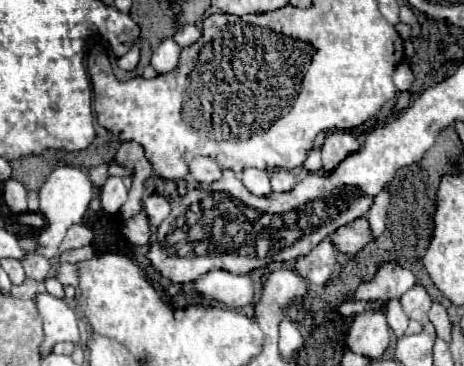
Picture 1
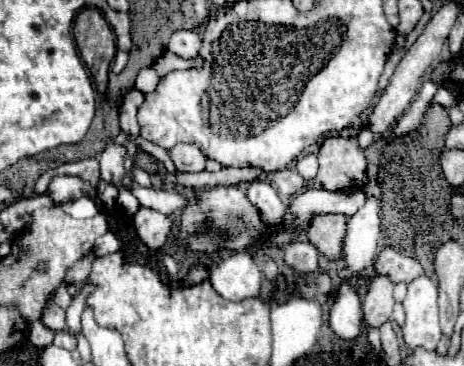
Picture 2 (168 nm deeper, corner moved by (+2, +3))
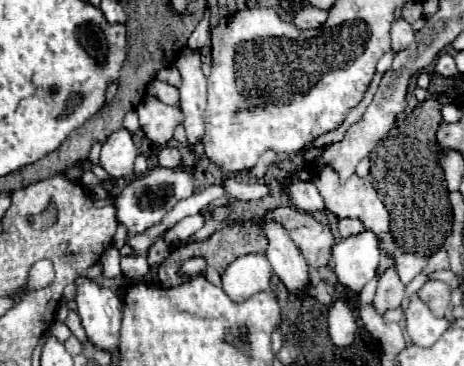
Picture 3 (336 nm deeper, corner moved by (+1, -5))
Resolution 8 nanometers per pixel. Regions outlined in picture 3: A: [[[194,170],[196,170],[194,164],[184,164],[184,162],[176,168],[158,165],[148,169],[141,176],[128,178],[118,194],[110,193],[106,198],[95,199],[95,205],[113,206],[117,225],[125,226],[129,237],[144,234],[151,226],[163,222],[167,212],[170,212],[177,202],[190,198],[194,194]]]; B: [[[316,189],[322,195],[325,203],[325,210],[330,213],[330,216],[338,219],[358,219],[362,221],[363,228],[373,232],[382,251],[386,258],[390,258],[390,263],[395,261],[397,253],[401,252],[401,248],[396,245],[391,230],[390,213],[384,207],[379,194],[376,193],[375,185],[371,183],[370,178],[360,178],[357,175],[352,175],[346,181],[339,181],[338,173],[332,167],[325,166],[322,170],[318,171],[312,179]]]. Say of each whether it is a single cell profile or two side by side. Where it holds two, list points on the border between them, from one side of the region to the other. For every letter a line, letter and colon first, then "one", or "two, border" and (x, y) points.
A: one
B: one

